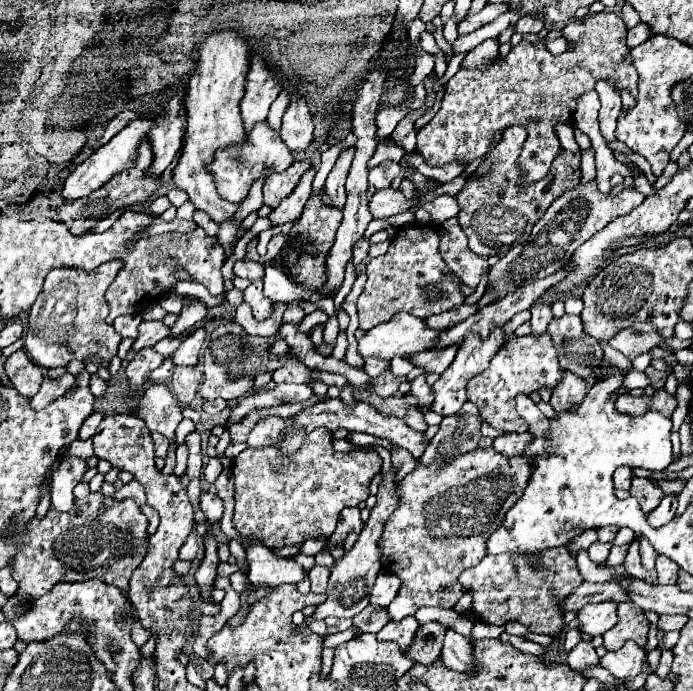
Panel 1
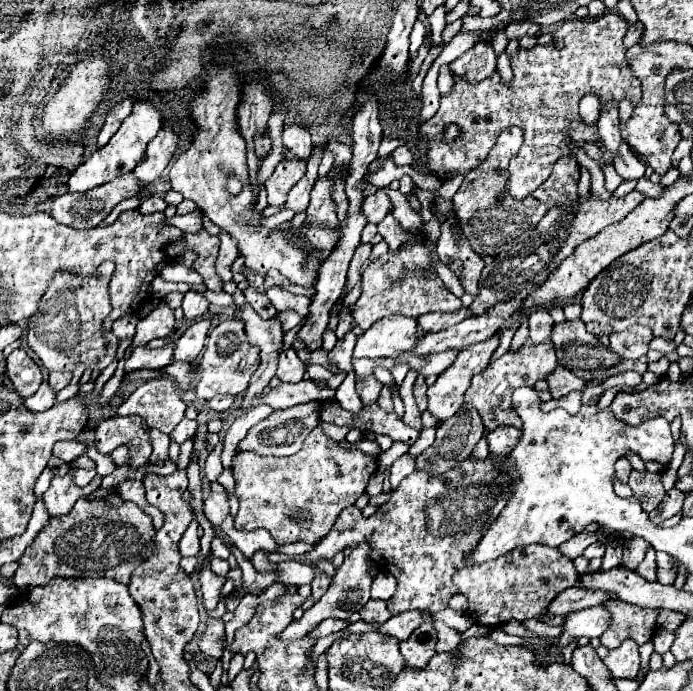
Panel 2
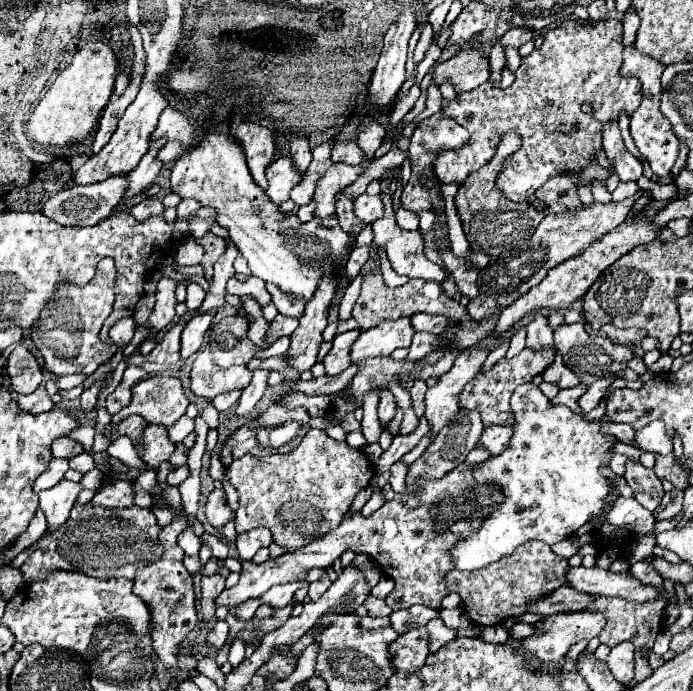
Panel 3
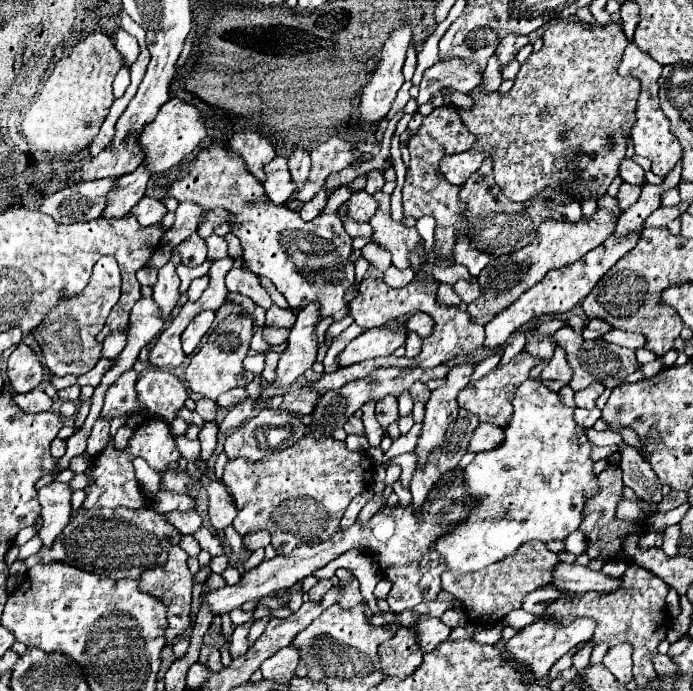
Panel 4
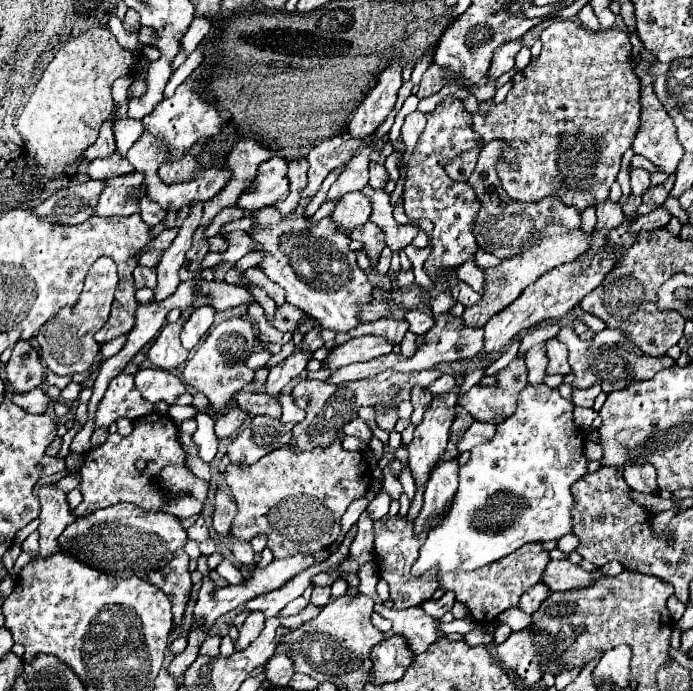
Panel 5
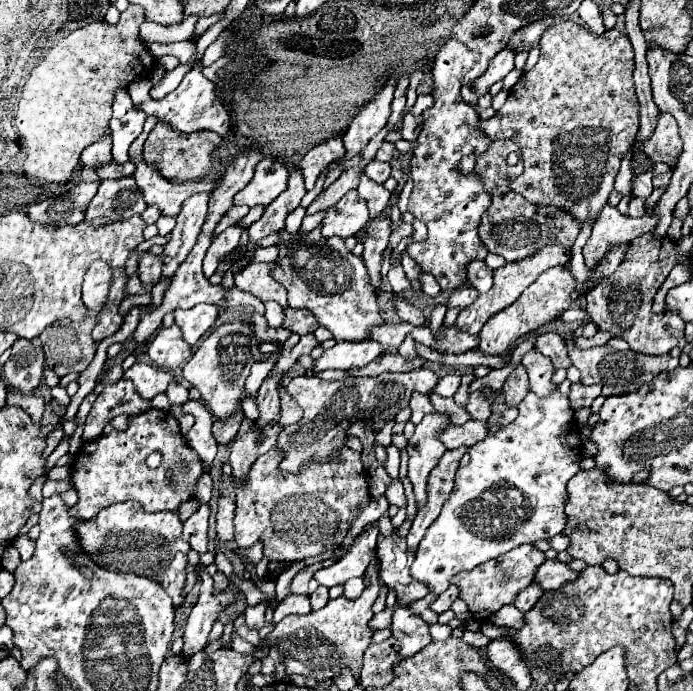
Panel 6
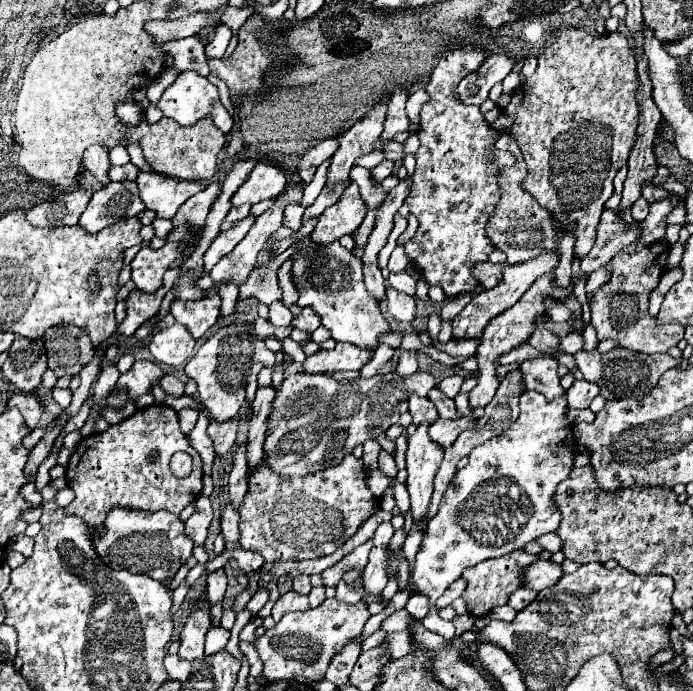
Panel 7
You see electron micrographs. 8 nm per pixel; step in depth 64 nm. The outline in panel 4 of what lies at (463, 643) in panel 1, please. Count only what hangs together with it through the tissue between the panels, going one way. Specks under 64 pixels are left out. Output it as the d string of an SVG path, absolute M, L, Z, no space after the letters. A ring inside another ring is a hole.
M420 616L420 620L416 620L412 630L418 634L422 652L432 652L442 640L448 640L450 634L450 628L442 624L440 618L432 616Z

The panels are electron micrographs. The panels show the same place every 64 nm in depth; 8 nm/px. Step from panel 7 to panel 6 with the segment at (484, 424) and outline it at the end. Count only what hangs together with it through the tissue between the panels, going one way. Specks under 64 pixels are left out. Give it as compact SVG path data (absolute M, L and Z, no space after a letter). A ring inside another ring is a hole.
M498 394L492 402L492 416L488 420L488 434L510 424L512 420L516 420L516 416L518 416L518 408L508 406L506 400L504 400L504 394ZM460 446L456 450L446 450L442 460L438 462L438 466L432 470L432 474L428 476L428 502L426 506L418 512L418 516L412 522L410 534L406 536L408 542L408 552L416 552L420 540L424 538L424 532L428 530L428 526L438 518L442 504L448 500L450 490L454 488L454 474L458 470L460 458L470 450L470 446Z

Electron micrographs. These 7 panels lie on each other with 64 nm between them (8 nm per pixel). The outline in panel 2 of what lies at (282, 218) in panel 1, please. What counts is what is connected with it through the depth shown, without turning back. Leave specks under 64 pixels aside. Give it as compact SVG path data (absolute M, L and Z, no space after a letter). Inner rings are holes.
M314 148L310 160L308 160L308 170L306 174L302 176L302 180L288 192L288 200L286 200L286 208L292 208L296 212L302 212L308 208L308 200L310 200L310 190L318 178L318 166L320 166L320 160L324 156L324 148Z

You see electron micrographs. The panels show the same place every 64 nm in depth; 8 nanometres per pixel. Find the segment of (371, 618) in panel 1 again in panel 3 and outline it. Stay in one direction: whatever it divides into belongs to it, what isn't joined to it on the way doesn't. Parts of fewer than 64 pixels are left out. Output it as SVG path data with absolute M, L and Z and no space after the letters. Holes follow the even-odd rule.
M368 596L364 606L368 608L368 614L370 616L390 616L392 610L388 608L388 604L382 600L382 598L376 598L376 596Z

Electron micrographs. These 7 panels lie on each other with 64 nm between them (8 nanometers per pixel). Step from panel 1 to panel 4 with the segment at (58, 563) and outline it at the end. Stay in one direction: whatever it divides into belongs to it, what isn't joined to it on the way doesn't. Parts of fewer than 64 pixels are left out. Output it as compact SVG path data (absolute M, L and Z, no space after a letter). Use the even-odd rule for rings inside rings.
M150 506L132 510L132 508L114 508L114 510L74 510L70 524L54 540L52 548L40 548L38 554L26 558L26 566L48 564L60 560L74 564L76 568L96 572L110 578L140 578L148 568L156 568L168 560L168 548L180 544L182 534L176 530L164 514L158 514Z

